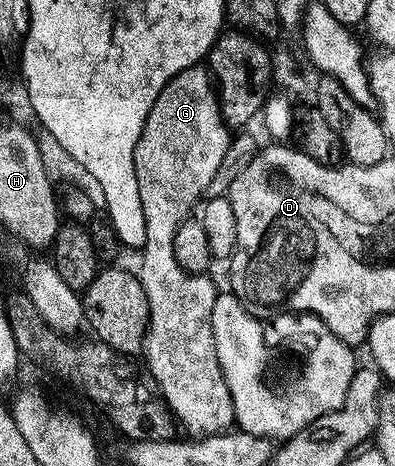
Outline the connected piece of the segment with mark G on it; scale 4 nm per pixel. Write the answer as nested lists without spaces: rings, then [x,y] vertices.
[[[196,65],[178,71],[161,89],[157,101],[153,101],[153,109],[149,109],[149,117],[145,117],[143,132],[133,157],[137,193],[141,193],[141,209],[145,209],[145,245],[141,249],[143,260],[137,266],[137,274],[145,289],[151,314],[141,355],[147,358],[147,367],[155,378],[154,386],[161,392],[171,415],[191,437],[208,437],[226,432],[235,423],[235,410],[213,341],[213,305],[217,288],[211,277],[191,275],[175,260],[175,234],[194,212],[191,210],[195,202],[197,207],[204,198],[208,185],[213,181],[213,173],[221,169],[221,157],[225,157],[232,138],[232,132],[223,122],[223,112],[219,110],[215,80],[206,66]]]

